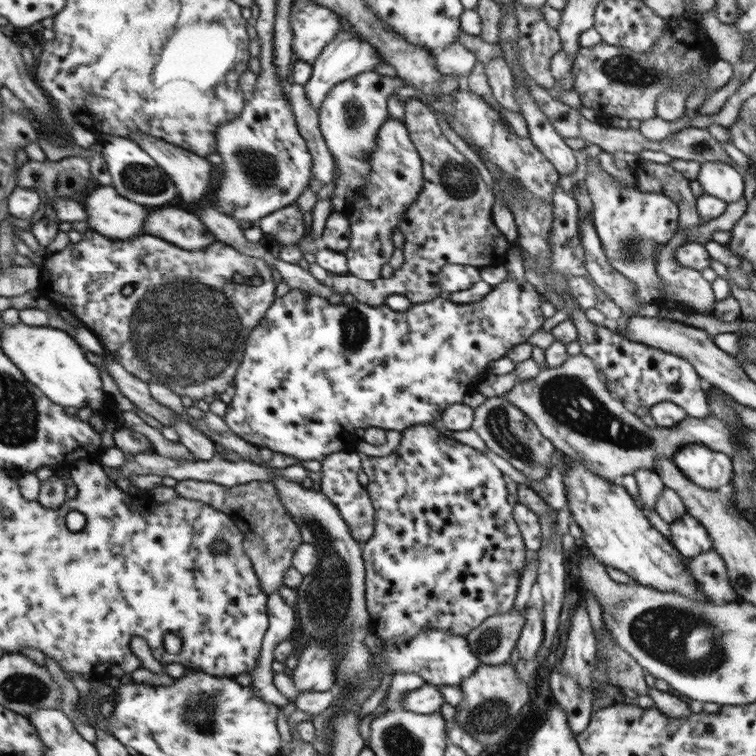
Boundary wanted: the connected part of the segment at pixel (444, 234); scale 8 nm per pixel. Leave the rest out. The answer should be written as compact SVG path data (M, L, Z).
M408 98L404 106L403 122L419 155L424 156L424 192L420 191L419 198L412 202L400 219L400 228L406 241L403 249L405 262L394 269L392 278L373 282L353 275L331 274L317 263L310 264L309 269L313 278L332 287L335 294L351 294L356 302L374 307L387 305L392 295L404 296L413 304L431 302L443 296L440 272L445 266L460 264L484 268L506 265L507 254L512 248L493 221L494 194L478 169L446 139L430 107L416 98Z

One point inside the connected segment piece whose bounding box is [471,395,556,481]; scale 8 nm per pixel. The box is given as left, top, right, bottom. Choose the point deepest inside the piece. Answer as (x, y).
(506, 430)

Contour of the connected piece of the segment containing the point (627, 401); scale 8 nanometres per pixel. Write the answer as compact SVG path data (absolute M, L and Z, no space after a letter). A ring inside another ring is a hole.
M567 298L567 306L571 310L572 321L577 328L581 354L586 355L598 366L607 389L626 406L632 409L638 406L651 408L655 404L670 401L680 405L690 417L706 418L711 414L704 379L684 357L628 340L616 329L603 328L588 321L586 312L578 308L574 300L570 301Z

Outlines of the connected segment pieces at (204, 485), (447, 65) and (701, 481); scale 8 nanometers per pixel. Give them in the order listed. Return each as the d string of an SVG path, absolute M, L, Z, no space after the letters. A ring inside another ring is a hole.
M200 480L179 481L174 487L178 494L192 500L204 501L229 514L244 532L244 551L251 557L255 572L259 573L264 592L272 594L283 585L284 573L292 567L296 548L302 544L300 526L294 523L286 506L278 496L278 488L271 481L247 482L238 486L224 486Z
M454 42L446 48L435 52L436 69L443 75L460 76L462 85L466 86L477 58L464 46Z
M684 445L675 452L674 459L688 479L708 490L728 486L735 474L731 457L707 445Z

